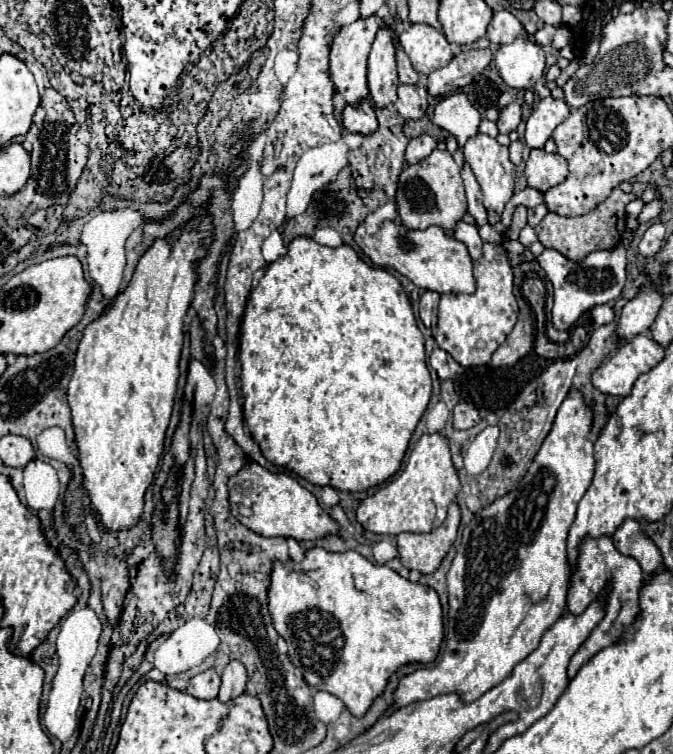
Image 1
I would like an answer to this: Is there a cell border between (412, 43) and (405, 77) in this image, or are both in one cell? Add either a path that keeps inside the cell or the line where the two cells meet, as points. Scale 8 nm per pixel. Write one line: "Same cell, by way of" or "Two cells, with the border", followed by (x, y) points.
Two cells, with the border (397, 40), (402, 45), (404, 52), (406, 52), (406, 54), (410, 57), (414, 70), (420, 75), (421, 78)

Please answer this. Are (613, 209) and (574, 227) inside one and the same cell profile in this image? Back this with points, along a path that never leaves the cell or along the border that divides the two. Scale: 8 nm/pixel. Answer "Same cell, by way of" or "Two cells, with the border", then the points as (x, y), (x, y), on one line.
Same cell, by way of (594, 215)

